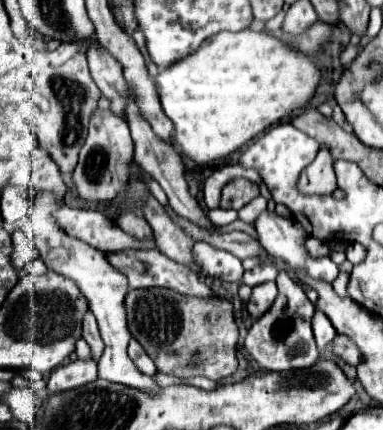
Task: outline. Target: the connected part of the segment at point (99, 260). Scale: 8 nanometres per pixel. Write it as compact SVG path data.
M39 192L35 198L35 208L31 210L31 222L33 222L33 242L37 246L37 250L41 252L41 260L47 264L49 270L71 278L81 294L87 298L89 302L89 310L95 314L97 322L99 322L99 330L101 330L101 338L105 342L105 352L103 356L97 360L97 374L101 380L109 380L109 382L117 382L117 384L125 384L125 386L133 386L137 390L145 390L145 394L161 394L161 386L155 382L155 378L141 374L137 370L137 366L131 362L131 358L127 356L127 344L131 340L129 330L127 330L127 322L125 322L125 308L123 308L123 300L127 294L127 280L123 274L119 274L107 260L105 254L91 248L89 244L65 234L65 230L61 230L61 226L57 226L53 212L57 212L61 208L63 200L57 198L53 192Z

